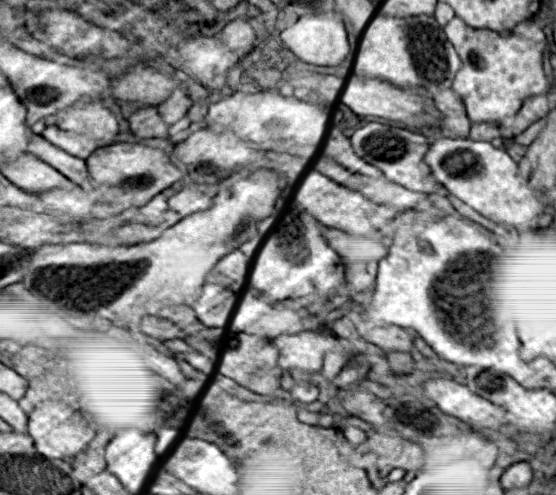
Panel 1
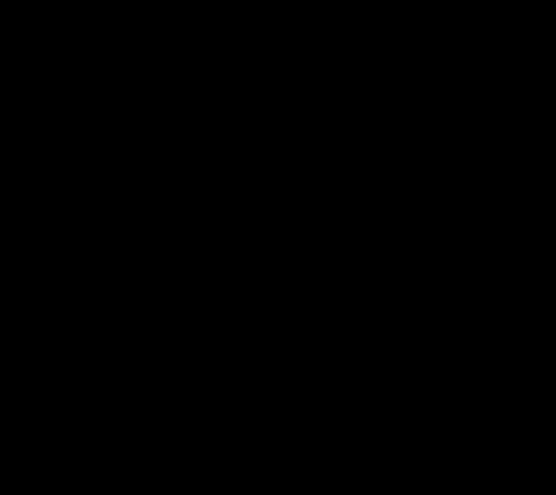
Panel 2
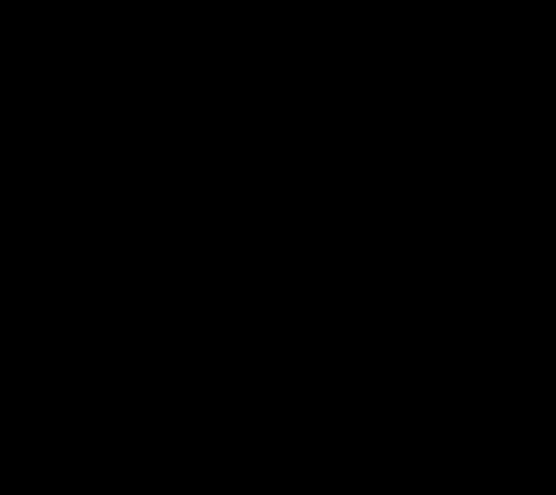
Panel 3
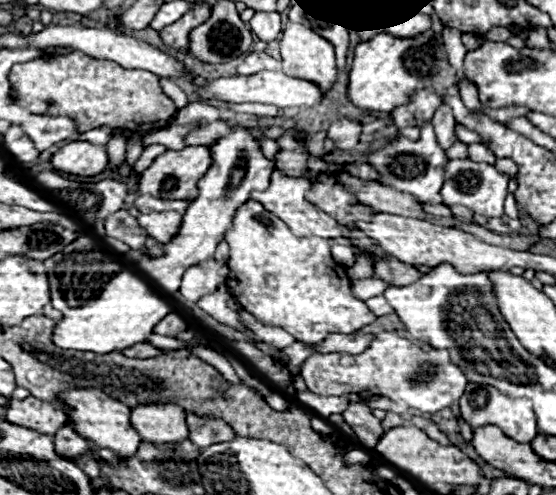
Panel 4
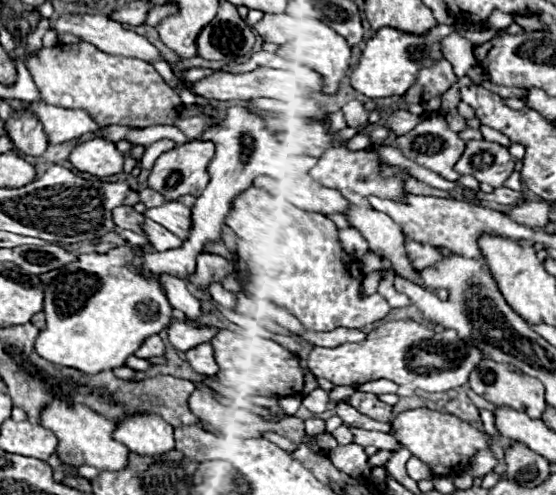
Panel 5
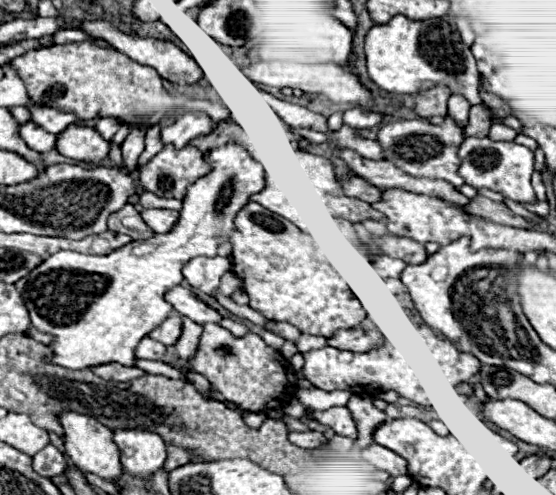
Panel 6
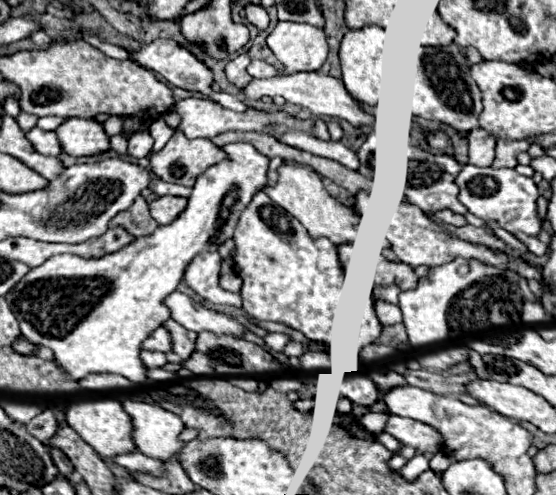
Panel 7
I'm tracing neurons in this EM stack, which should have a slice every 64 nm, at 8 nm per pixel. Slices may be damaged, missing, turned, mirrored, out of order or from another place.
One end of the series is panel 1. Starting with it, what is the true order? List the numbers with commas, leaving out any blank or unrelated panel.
1, 7, 6, 4, 5

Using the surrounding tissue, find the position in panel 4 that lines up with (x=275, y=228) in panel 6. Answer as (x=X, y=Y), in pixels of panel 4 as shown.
(x=276, y=231)

